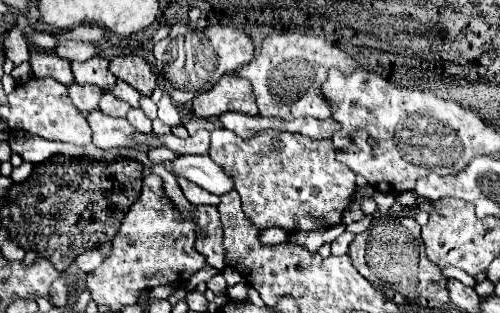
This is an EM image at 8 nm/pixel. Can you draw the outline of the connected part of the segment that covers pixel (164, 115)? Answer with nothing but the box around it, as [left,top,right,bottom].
[159,94,181,126]

